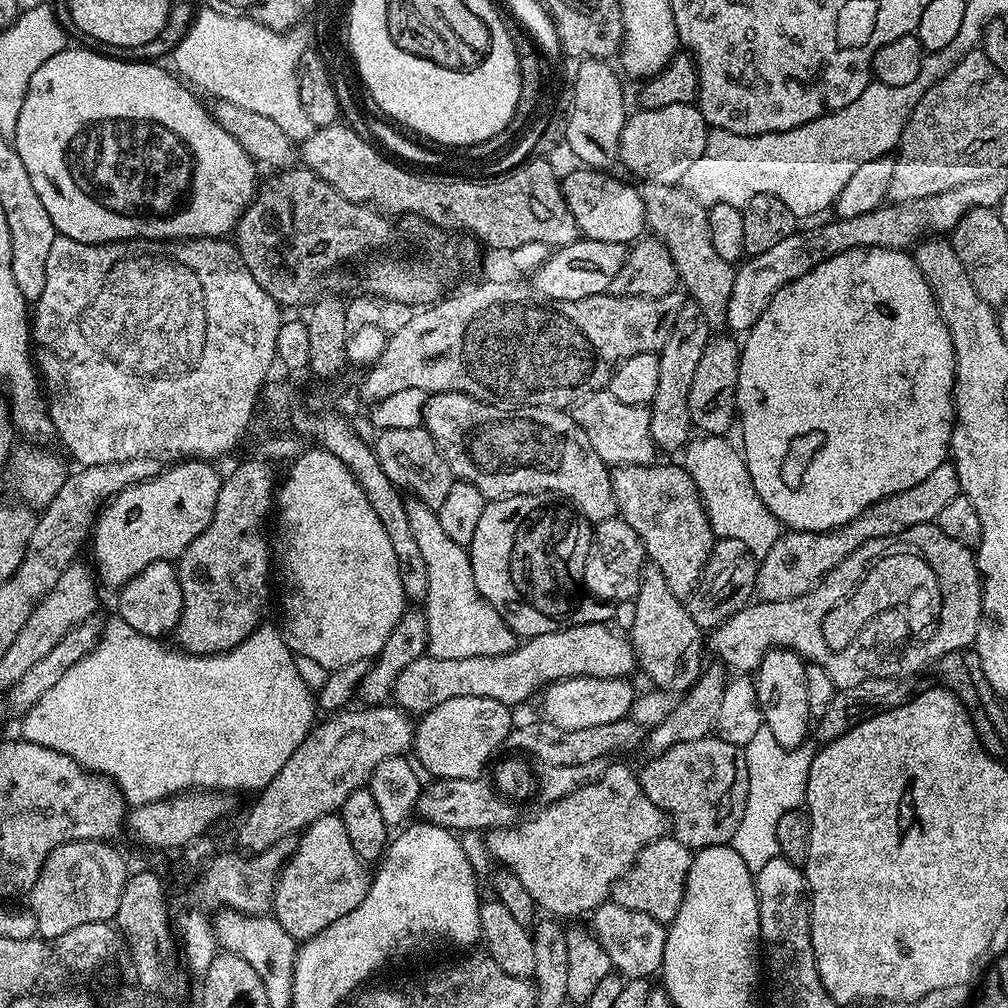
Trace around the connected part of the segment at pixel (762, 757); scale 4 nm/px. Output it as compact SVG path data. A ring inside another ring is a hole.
M763 727L758 730L758 734L754 734L754 738L750 738L748 744L743 745L743 750L746 754L746 770L750 774L750 786L742 822L738 822L738 830L734 830L730 843L754 874L762 870L770 858L780 855L778 821L782 814L804 804L810 762L815 758L818 748L812 742L799 744L797 748L787 748L778 742L778 738L774 738L774 734L770 734L768 728Z

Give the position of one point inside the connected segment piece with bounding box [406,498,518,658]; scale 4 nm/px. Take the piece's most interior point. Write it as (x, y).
(460, 624)

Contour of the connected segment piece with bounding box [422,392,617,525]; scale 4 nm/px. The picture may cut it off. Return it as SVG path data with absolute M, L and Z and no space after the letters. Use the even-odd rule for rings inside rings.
M437 392L425 399L422 427L438 446L453 477L476 484L485 501L543 490L553 497L563 498L581 517L584 515L592 520L593 525L617 515L609 465L598 458L594 446L590 446L590 438L586 438L567 411L531 406L497 406L484 404L461 392Z

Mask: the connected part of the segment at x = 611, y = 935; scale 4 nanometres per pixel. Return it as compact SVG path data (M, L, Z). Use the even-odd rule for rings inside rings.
M614 903L599 904L591 913L591 931L597 942L606 950L613 969L629 980L652 978L661 971L668 937L665 925L659 920L650 918L650 914L642 914L638 910L630 910L626 906Z

